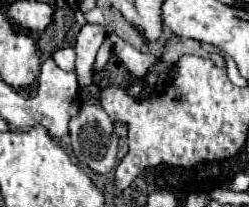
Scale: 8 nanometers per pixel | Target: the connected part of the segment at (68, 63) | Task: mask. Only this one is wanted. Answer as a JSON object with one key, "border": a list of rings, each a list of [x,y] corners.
{"border":[[[71,47],[55,51],[55,53],[53,53],[53,59],[55,59],[55,63],[57,63],[63,71],[73,71],[73,67],[75,67],[75,51],[73,51]]]}

